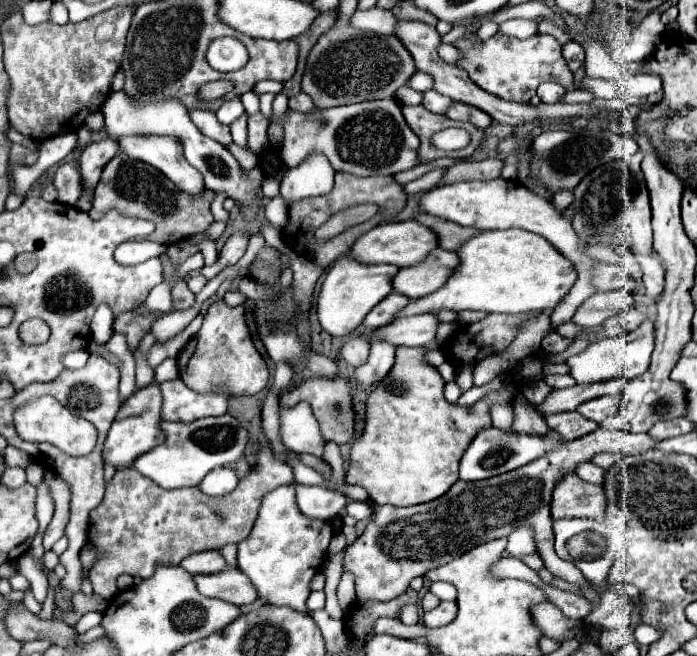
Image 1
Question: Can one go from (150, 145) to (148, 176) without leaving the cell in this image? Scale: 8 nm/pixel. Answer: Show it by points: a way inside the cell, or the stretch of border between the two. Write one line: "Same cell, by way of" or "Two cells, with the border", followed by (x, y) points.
Two cells, with the border (120, 151), (127, 154), (129, 158), (145, 161), (154, 166), (171, 182), (174, 182), (178, 189), (184, 190), (189, 194), (199, 195), (205, 189)

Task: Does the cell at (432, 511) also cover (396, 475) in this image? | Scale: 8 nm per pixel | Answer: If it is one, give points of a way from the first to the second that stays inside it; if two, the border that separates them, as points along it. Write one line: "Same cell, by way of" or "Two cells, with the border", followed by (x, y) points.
Two cells, with the border (345, 483), (364, 488), (367, 494), (369, 494), (369, 498), (378, 505), (409, 507), (440, 498), (459, 480)

